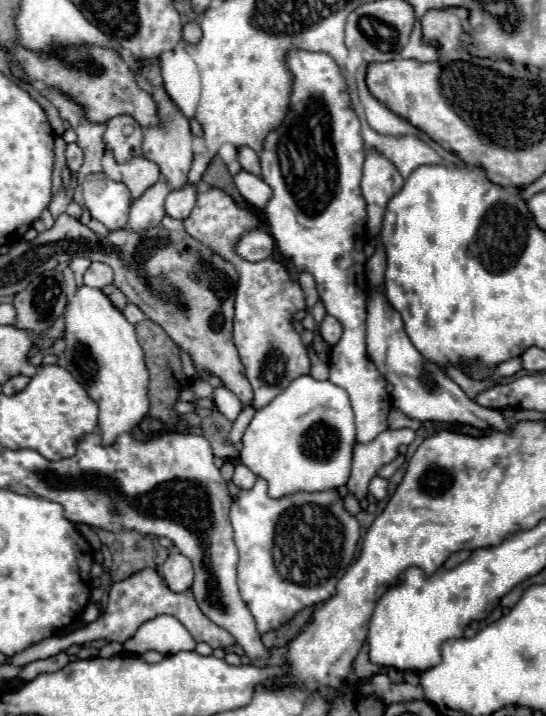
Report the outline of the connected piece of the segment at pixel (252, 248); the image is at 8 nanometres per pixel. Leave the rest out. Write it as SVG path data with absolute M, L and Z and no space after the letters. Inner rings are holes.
M248 230L236 242L234 252L248 262L258 262L274 254L274 240L264 230Z

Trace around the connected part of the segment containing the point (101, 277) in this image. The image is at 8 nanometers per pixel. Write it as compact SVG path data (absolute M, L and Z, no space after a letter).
M92 262L90 268L84 274L84 284L90 288L106 288L114 282L114 272L110 266L102 264L102 262Z

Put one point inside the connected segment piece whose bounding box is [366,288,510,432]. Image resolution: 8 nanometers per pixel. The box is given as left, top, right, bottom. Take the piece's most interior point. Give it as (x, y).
(420, 389)

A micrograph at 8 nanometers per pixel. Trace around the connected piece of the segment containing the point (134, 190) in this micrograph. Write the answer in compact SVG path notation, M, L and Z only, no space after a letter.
M104 152L102 166L108 178L112 178L114 182L124 182L128 186L132 202L160 180L160 170L156 168L156 164L144 158L130 160L128 164L116 164L116 160L112 160L112 154Z

